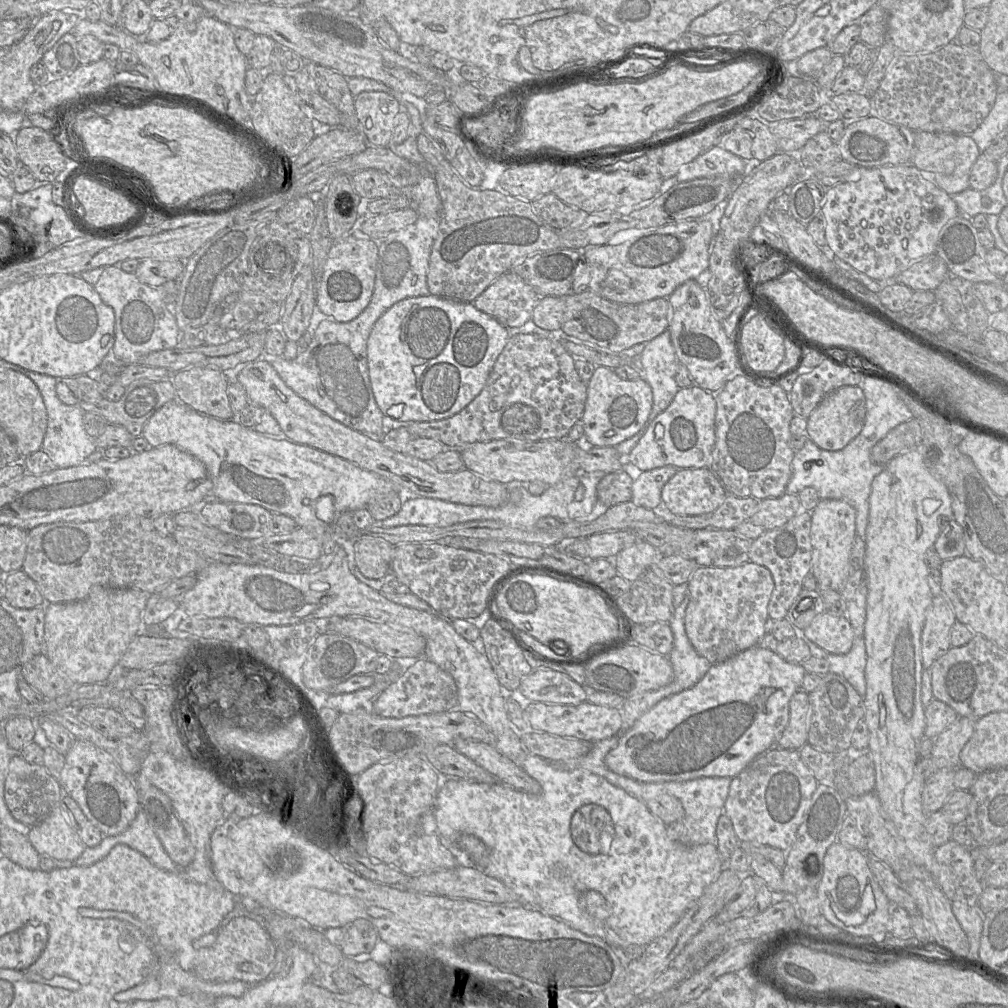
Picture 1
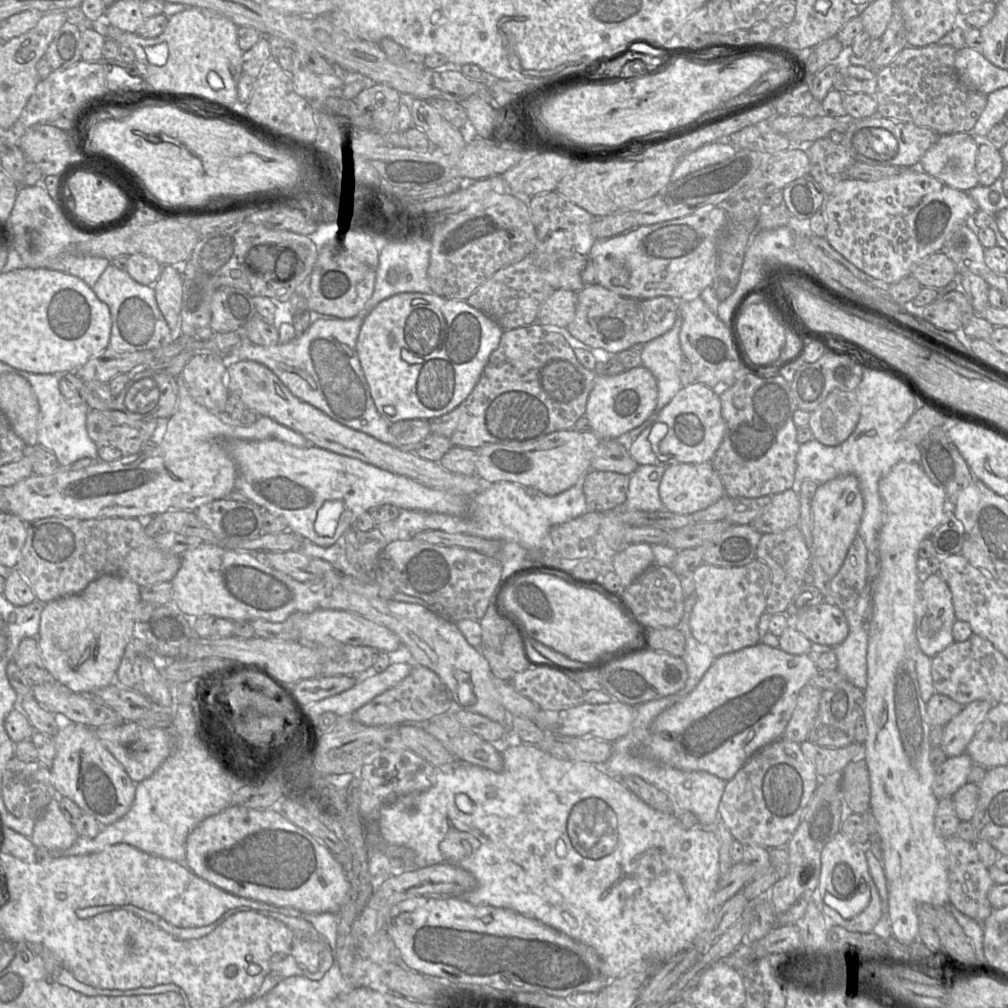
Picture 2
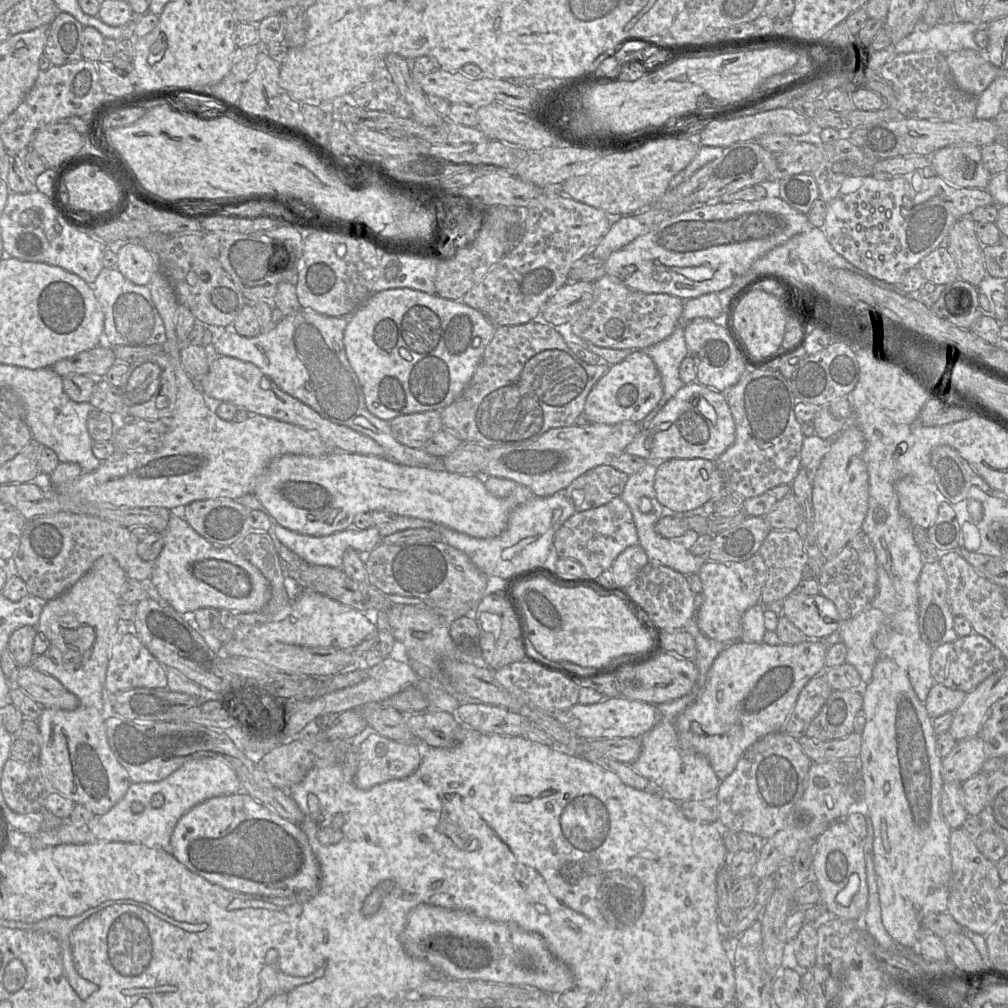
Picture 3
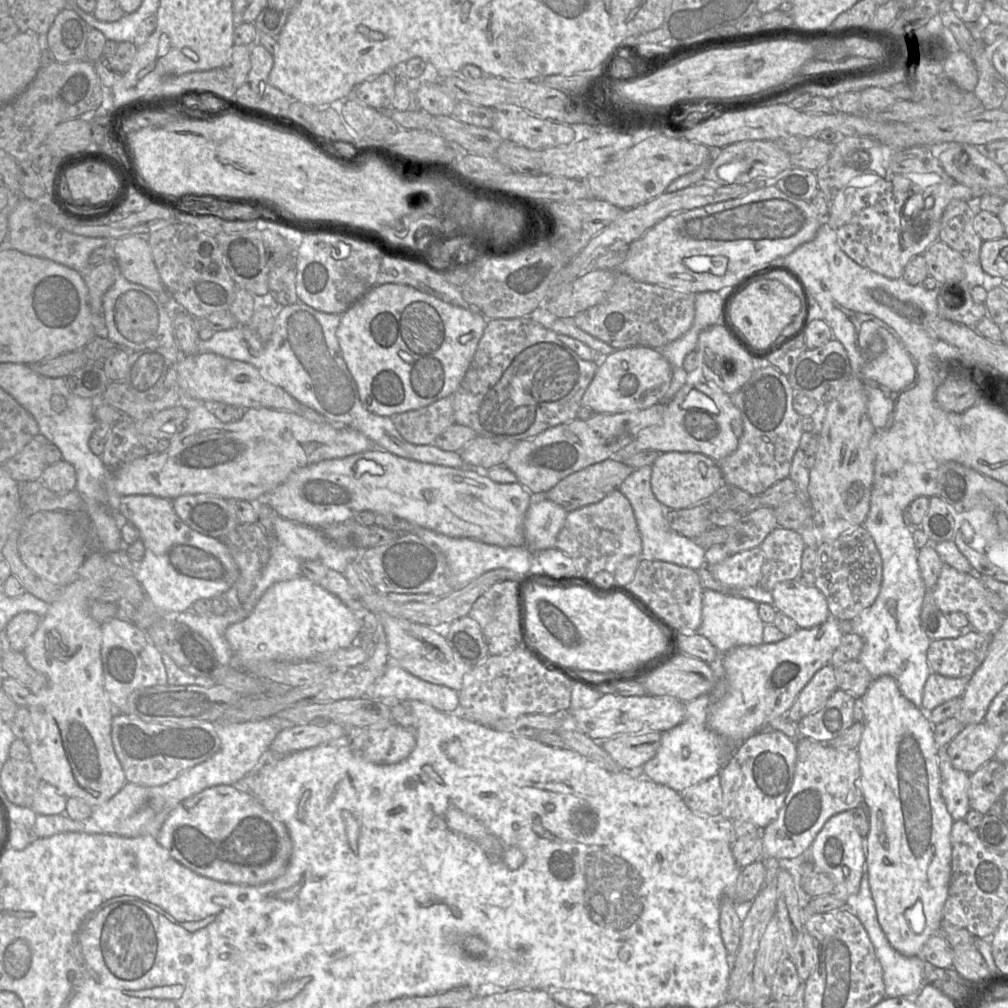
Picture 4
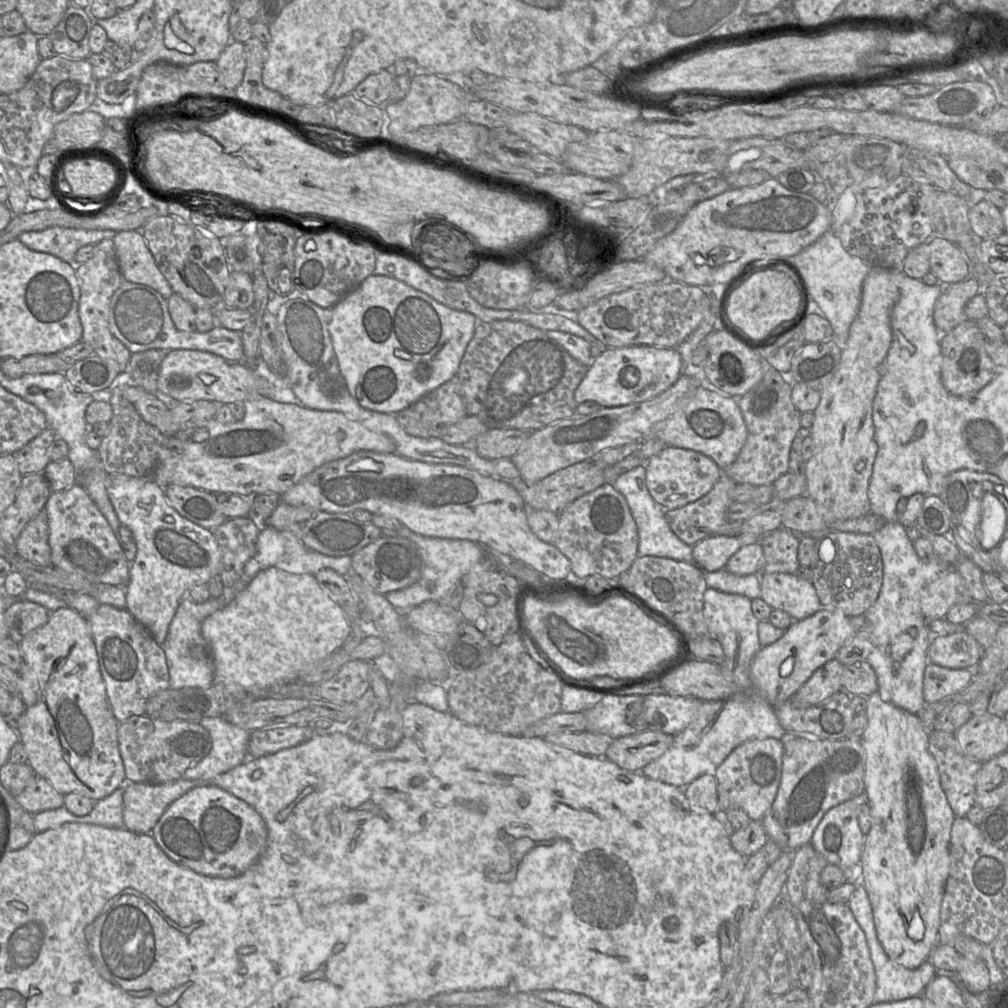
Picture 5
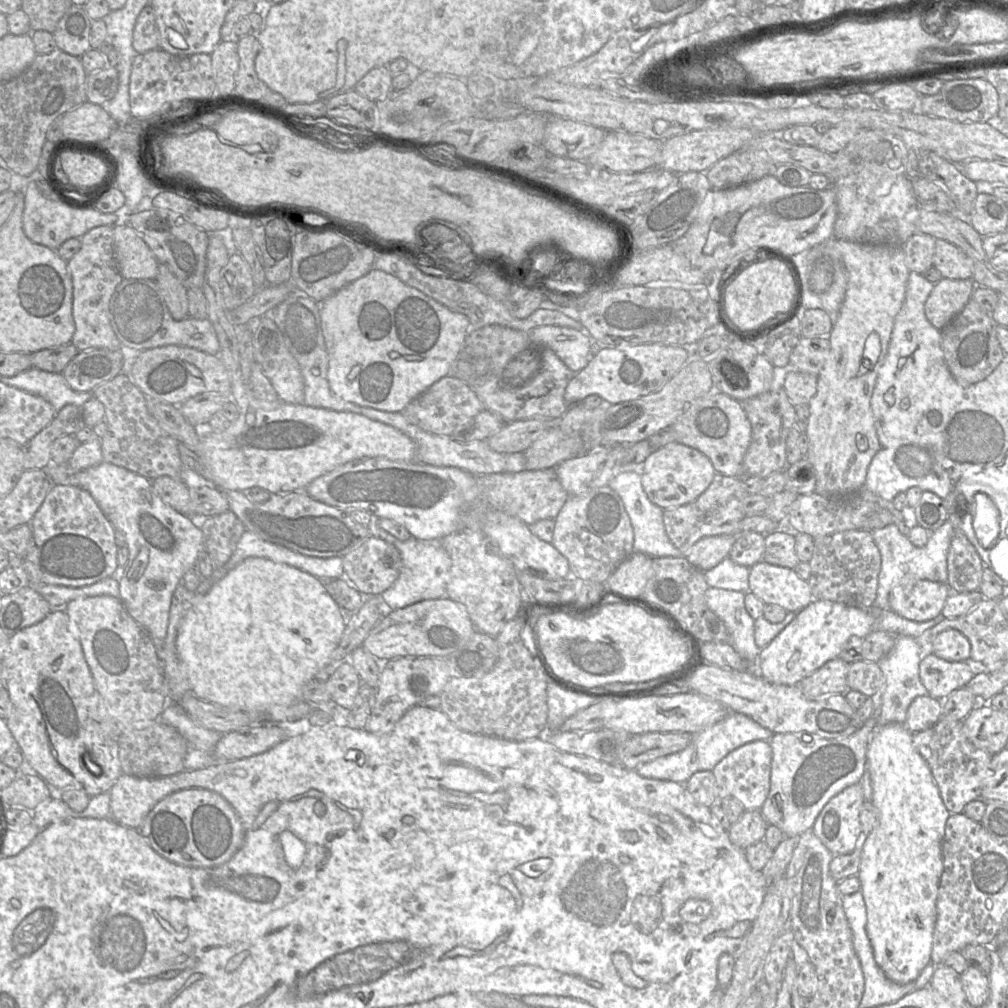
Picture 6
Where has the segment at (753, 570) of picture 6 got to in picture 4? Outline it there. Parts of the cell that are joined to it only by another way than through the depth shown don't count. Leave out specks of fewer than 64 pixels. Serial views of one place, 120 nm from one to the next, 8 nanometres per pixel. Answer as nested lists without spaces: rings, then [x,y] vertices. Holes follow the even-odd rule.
[[[787,580],[778,583],[771,594],[776,610],[793,619],[801,629],[821,625],[830,617],[827,600],[815,586]]]

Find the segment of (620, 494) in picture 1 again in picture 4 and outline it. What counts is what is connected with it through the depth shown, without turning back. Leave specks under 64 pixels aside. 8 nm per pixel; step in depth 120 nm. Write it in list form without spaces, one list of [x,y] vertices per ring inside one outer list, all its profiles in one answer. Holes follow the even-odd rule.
[[[609,458],[570,474],[543,496],[569,513],[595,504],[618,490],[633,471],[625,463]]]

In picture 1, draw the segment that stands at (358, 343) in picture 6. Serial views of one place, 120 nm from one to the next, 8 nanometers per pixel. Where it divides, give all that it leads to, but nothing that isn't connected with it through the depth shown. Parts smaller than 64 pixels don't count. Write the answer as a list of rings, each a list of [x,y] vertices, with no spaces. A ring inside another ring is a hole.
[[[429,294],[427,296],[406,298],[395,303],[376,321],[367,341],[369,378],[376,403],[382,414],[387,413],[391,406],[397,404],[404,404],[403,414],[397,419],[402,423],[438,421],[459,413],[482,391],[495,361],[504,349],[510,336],[511,331],[507,327],[495,318],[478,310],[470,302],[459,302]]]

